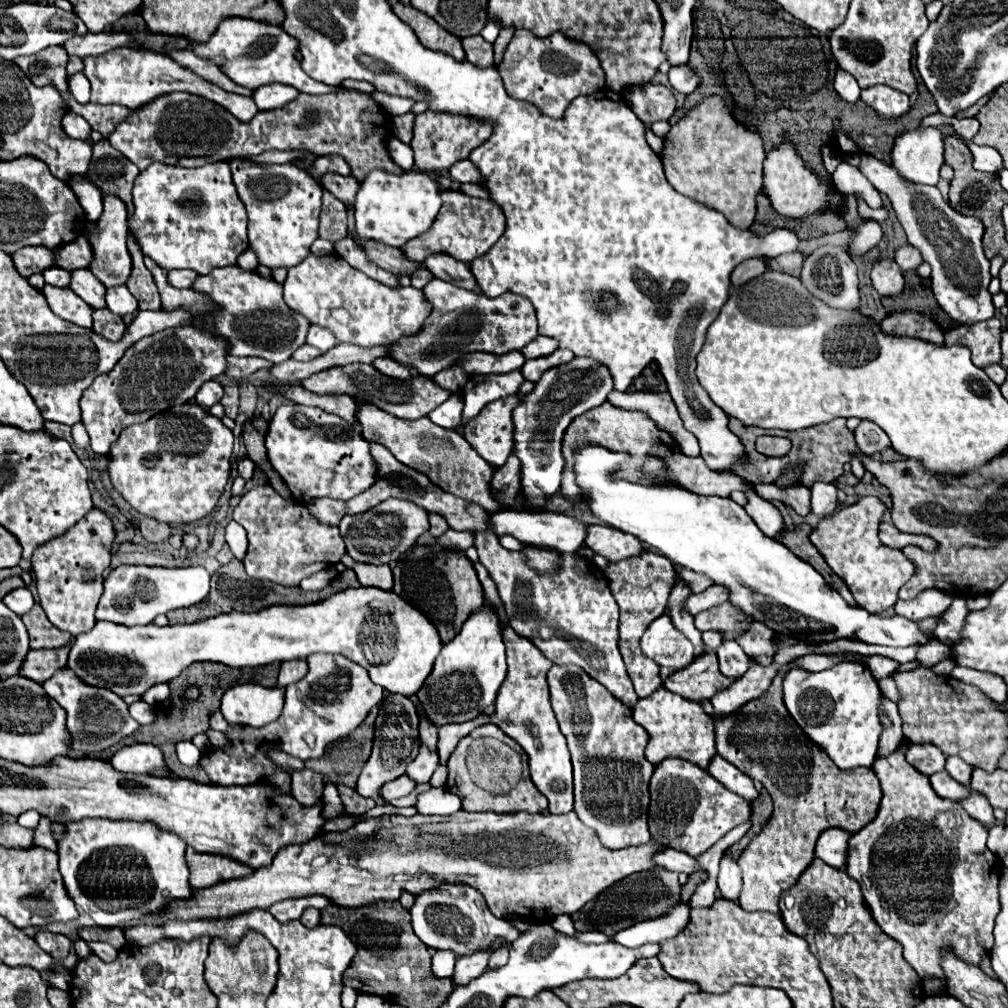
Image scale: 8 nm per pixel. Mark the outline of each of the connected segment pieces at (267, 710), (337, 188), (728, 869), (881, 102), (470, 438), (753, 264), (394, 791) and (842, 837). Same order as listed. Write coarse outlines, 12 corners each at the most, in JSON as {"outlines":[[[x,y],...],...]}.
{"outlines":[[[259,684],[223,694],[227,724],[263,728],[283,710],[283,690]],[[327,172],[319,178],[341,202],[353,202],[359,182]],[[729,856],[721,858],[719,892],[737,900],[741,892],[741,870]],[[881,84],[863,88],[861,100],[881,118],[911,108],[907,94]],[[519,396],[487,404],[463,438],[493,468],[513,448],[511,412]],[[749,258],[733,270],[733,286],[761,276],[767,266],[761,258]],[[399,776],[393,784],[385,784],[385,800],[403,798],[417,782]],[[827,828],[815,844],[815,858],[845,870],[849,834]]]}

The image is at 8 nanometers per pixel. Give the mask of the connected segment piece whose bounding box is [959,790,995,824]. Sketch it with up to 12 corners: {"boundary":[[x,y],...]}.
{"boundary":[[969,790],[959,804],[981,824],[995,822],[985,796]]}

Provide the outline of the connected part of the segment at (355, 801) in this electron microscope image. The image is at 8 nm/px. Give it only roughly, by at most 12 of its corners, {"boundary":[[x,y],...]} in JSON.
{"boundary":[[338,784],[347,812],[363,815],[376,806],[353,788]]}

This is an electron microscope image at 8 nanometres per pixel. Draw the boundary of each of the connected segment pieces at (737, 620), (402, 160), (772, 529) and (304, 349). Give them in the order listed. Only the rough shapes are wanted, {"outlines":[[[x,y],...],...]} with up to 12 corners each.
{"outlines":[[[731,602],[695,616],[697,630],[723,632],[735,640],[749,630],[747,616]],[[395,136],[389,152],[403,170],[413,168],[413,150]],[[751,486],[745,510],[769,538],[785,524],[771,502],[757,496]],[[309,346],[301,348],[293,354],[295,360],[313,360],[321,356],[317,348]]]}

